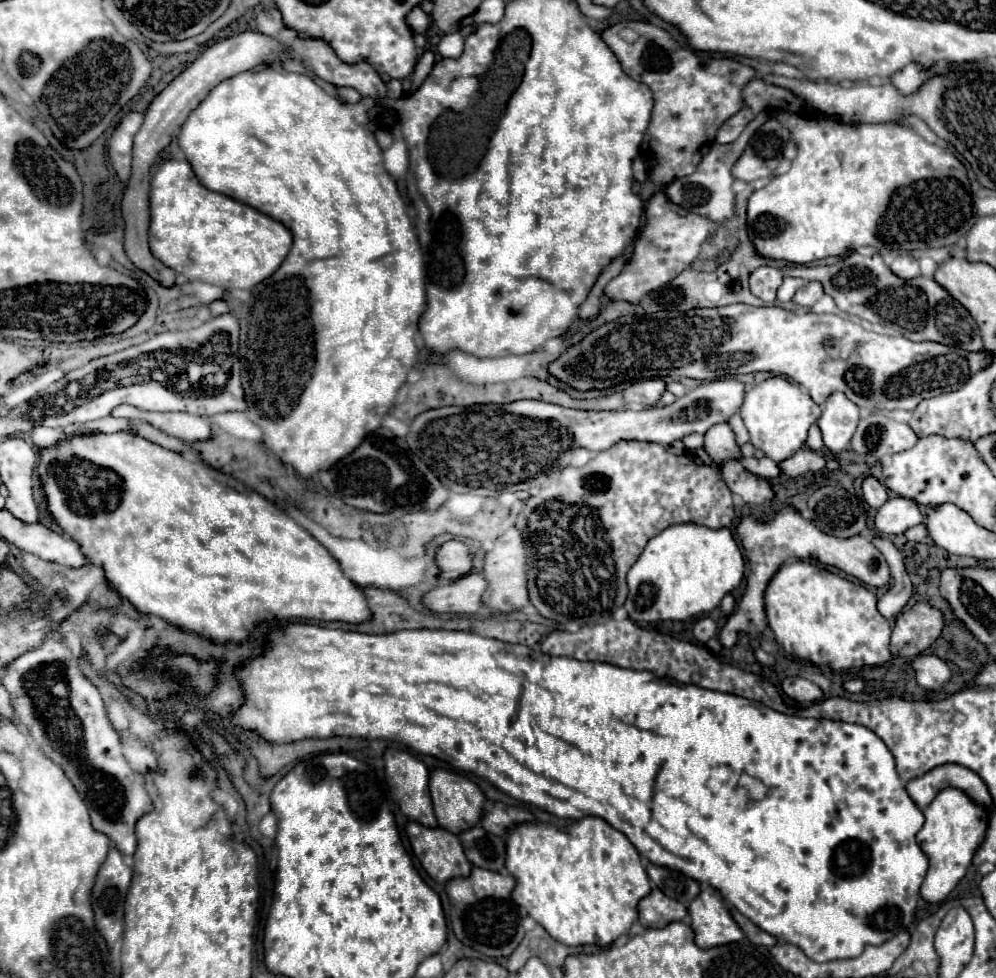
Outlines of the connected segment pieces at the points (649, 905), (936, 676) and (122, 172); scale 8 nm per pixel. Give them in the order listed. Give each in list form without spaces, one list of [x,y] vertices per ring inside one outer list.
[[[653,889],[639,903],[639,923],[643,927],[663,929],[673,921],[683,921],[687,917],[687,907],[675,899],[669,899],[659,889]]]
[[[935,655],[919,657],[913,663],[913,669],[917,675],[919,687],[923,687],[925,691],[941,691],[945,683],[951,679],[951,669],[947,667],[945,661],[941,661]]]
[[[127,113],[119,127],[115,129],[109,141],[109,159],[117,171],[117,177],[123,185],[127,185],[131,175],[131,159],[133,159],[133,137],[143,123],[141,113]]]

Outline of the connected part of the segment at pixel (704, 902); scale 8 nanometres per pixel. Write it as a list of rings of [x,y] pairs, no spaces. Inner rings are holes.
[[[703,887],[699,897],[691,901],[689,917],[691,927],[695,929],[695,943],[701,949],[737,943],[743,939],[743,931],[733,921],[721,893],[713,887]]]

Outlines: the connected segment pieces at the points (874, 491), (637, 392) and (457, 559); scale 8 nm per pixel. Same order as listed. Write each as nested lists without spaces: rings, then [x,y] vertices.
[[[865,477],[865,481],[863,481],[863,495],[865,495],[865,501],[873,509],[879,509],[889,499],[887,487],[881,485],[875,477]]]
[[[653,379],[653,381],[631,383],[623,391],[623,397],[625,397],[625,403],[637,403],[641,407],[653,407],[659,403],[663,393],[665,393],[665,381]]]
[[[447,541],[437,553],[437,565],[441,577],[447,581],[455,581],[473,571],[473,555],[471,547],[461,541]]]

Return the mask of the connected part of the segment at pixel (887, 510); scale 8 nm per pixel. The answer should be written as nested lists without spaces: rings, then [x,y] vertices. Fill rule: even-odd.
[[[893,497],[889,499],[875,517],[875,527],[883,535],[903,535],[907,529],[921,525],[925,519],[923,511],[917,507],[915,501]]]

